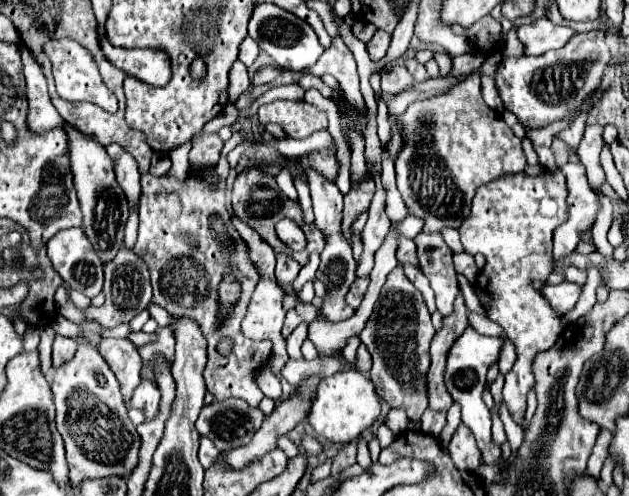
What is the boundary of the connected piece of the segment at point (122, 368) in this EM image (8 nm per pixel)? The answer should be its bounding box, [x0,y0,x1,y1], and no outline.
[99,339,143,403]

